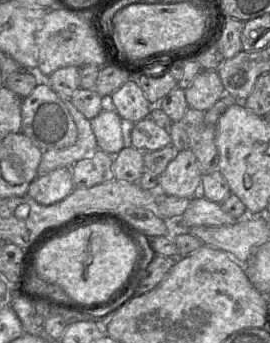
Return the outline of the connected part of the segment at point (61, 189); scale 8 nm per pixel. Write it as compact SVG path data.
M60 167L30 184L27 195L42 205L53 205L65 199L75 189L71 167Z

